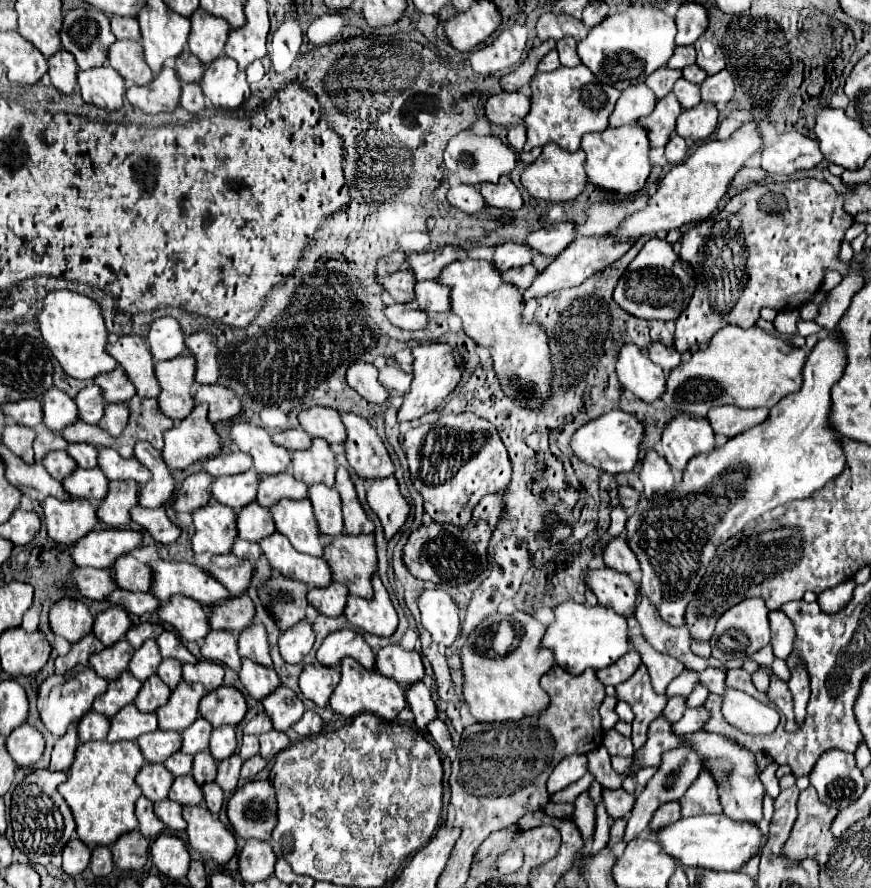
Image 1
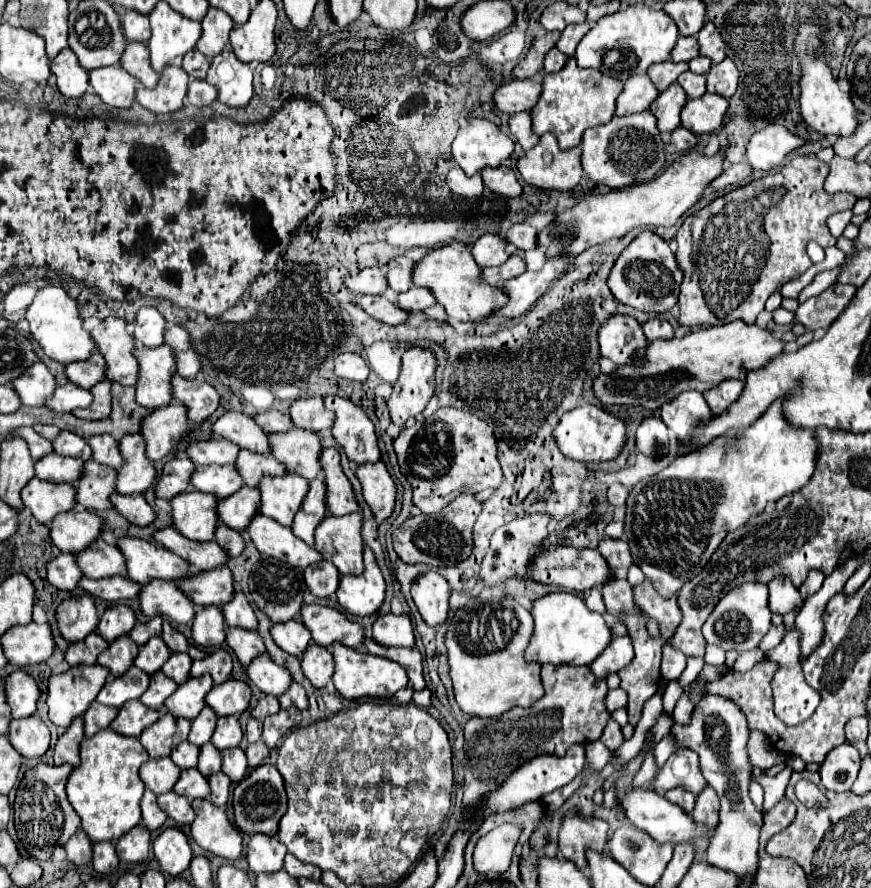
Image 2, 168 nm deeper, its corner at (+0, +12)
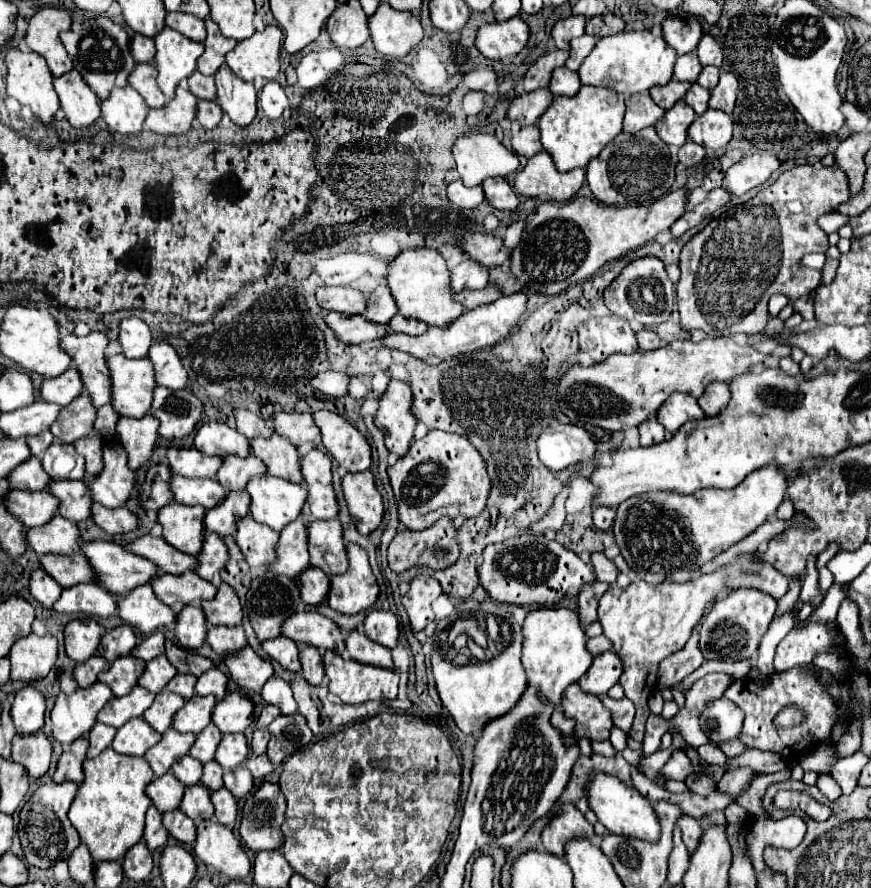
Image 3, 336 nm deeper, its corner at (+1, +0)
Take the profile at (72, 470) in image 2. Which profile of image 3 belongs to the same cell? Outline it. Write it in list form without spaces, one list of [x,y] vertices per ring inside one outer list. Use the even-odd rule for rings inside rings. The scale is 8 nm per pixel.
[[[36,456],[28,458],[22,466],[10,472],[8,480],[10,488],[18,490],[48,490],[48,484],[52,482],[52,478],[42,470],[42,462]]]

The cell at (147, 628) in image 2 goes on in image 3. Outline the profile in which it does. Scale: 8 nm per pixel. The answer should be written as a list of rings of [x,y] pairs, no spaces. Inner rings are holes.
[[[160,630],[154,632],[154,634],[150,634],[148,638],[144,638],[144,640],[132,650],[132,654],[134,654],[136,658],[144,660],[144,662],[148,662],[148,660],[164,654],[164,634],[162,634]]]

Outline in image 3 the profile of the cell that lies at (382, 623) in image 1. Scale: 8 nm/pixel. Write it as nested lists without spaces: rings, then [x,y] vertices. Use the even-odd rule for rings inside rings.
[[[348,544],[346,546],[346,552],[348,552],[348,560],[350,560],[350,568],[346,574],[340,574],[340,576],[334,576],[330,578],[332,582],[332,588],[330,588],[330,598],[328,598],[328,606],[340,614],[346,614],[346,616],[354,616],[362,610],[368,610],[376,604],[378,600],[378,594],[380,594],[380,588],[378,588],[378,582],[372,574],[372,568],[368,564],[368,554],[358,546],[358,544]]]

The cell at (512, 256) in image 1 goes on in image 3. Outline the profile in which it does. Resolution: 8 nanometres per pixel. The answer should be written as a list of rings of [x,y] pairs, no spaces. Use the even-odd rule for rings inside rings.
[[[472,258],[464,260],[456,268],[452,268],[452,290],[458,292],[462,288],[482,288],[488,284],[488,268]]]

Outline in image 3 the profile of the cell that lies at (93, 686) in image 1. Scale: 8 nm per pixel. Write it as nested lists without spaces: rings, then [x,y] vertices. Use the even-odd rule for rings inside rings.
[[[104,682],[90,688],[78,688],[74,694],[58,694],[52,716],[52,734],[64,746],[84,736],[94,724],[98,710],[110,700],[112,692]]]

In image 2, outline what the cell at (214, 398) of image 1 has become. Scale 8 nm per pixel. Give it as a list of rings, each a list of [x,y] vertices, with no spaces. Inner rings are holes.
[[[173,374],[171,386],[173,386],[173,398],[179,400],[183,406],[187,406],[187,418],[191,422],[203,422],[219,406],[219,394],[215,392],[213,386],[209,386],[201,378],[185,380]]]

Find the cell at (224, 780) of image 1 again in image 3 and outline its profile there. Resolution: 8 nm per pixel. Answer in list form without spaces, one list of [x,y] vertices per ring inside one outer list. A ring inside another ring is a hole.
[[[238,766],[236,770],[226,770],[224,772],[224,786],[236,798],[244,798],[244,796],[250,794],[250,790],[254,786],[254,778],[252,778],[252,774],[246,766]]]

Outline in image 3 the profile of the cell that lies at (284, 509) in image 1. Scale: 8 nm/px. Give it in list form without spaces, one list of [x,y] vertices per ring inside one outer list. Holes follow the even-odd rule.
[[[268,474],[252,478],[246,492],[252,498],[250,516],[276,532],[282,532],[294,518],[298,518],[308,498],[300,484]]]

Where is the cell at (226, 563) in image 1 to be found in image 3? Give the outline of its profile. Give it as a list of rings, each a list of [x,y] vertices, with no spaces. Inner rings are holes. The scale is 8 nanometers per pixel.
[[[142,536],[134,540],[132,544],[126,544],[126,548],[134,554],[140,554],[154,562],[160,572],[168,574],[184,574],[188,570],[196,570],[198,558],[192,554],[178,552],[174,546],[170,546],[164,538],[152,538],[152,536]]]

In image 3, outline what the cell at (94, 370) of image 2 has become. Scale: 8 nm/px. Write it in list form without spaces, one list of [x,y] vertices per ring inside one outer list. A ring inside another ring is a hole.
[[[70,366],[64,374],[44,380],[40,396],[46,402],[68,406],[74,398],[78,398],[78,394],[82,394],[82,390],[84,390],[84,386],[82,386],[82,378],[80,378],[78,370],[74,366]]]

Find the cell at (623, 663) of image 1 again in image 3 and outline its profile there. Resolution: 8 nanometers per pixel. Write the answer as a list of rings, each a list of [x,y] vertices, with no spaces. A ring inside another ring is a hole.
[[[614,650],[598,654],[590,666],[590,670],[578,680],[584,692],[594,696],[606,694],[622,676],[622,660]]]

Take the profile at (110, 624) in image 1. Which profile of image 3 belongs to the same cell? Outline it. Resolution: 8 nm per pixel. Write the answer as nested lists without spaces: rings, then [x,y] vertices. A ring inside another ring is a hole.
[[[124,624],[124,626],[108,630],[102,636],[102,642],[98,646],[98,654],[104,656],[108,662],[114,662],[114,658],[118,658],[122,654],[130,654],[134,646],[136,646],[134,630]]]

